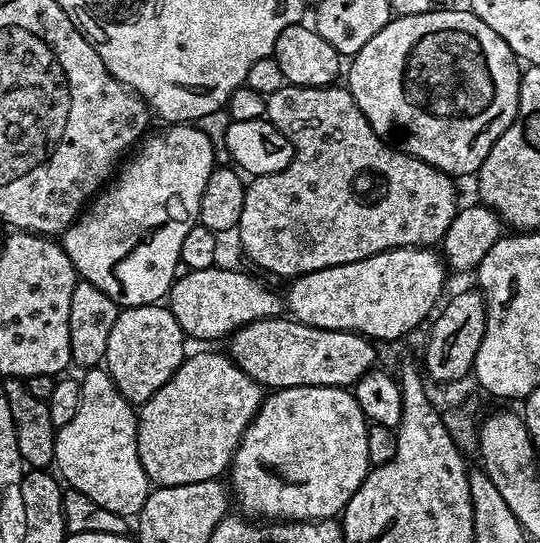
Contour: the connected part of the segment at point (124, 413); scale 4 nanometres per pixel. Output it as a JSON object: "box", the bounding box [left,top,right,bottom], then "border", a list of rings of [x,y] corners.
{"box":[55,367,150,519],"border":[[[92,367],[85,377],[79,378],[80,402],[78,412],[70,423],[59,426],[56,430],[55,468],[60,468],[59,476],[73,489],[82,491],[82,495],[90,495],[98,507],[106,507],[106,511],[114,511],[114,515],[122,515],[129,519],[135,518],[144,510],[144,504],[150,492],[150,482],[142,463],[138,459],[138,439],[136,426],[138,413],[133,402],[128,401],[118,391],[114,379],[108,374],[107,368]]]}

